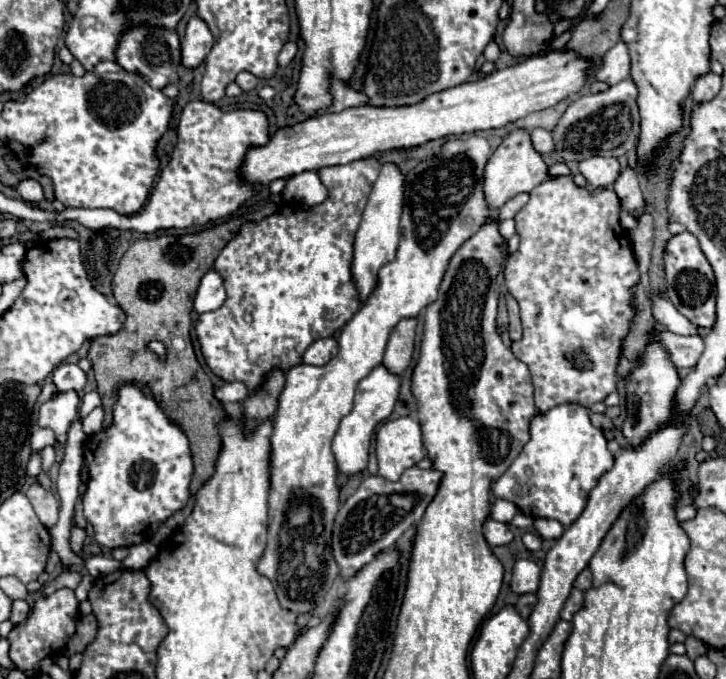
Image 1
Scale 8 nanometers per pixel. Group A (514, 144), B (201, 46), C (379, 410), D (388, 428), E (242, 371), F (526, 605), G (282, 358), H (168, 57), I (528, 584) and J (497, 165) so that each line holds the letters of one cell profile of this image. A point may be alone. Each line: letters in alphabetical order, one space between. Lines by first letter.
A J
B
C
D
E G
F
H
I

